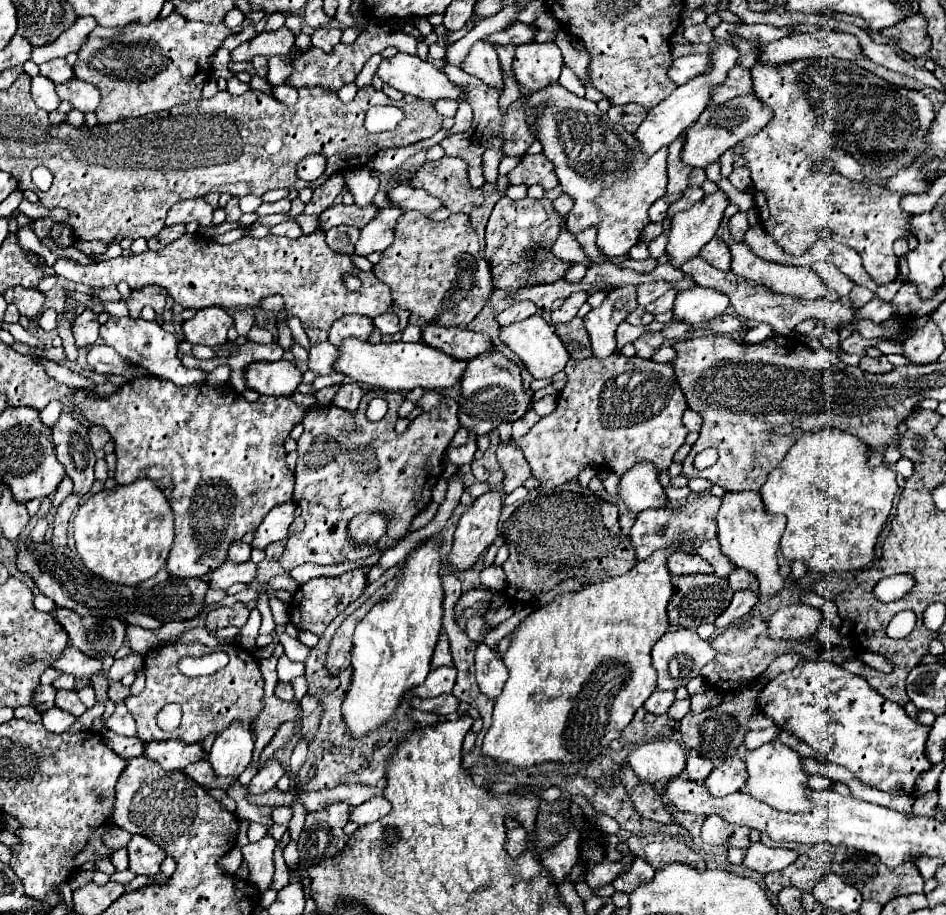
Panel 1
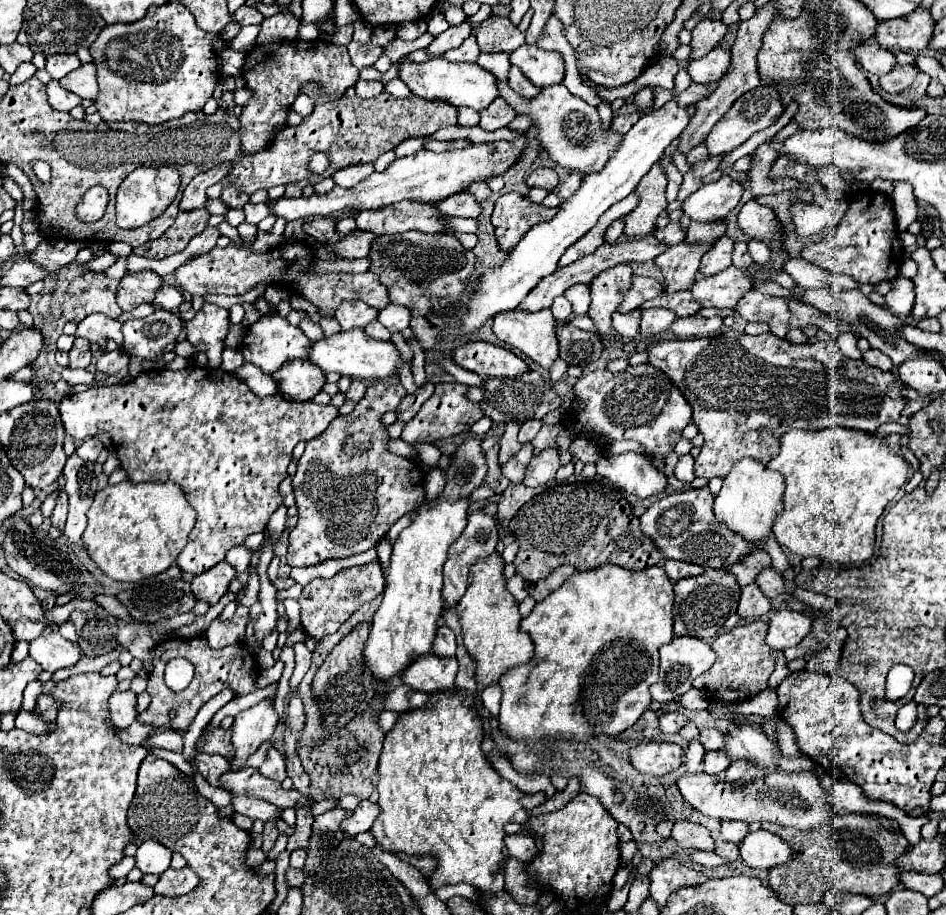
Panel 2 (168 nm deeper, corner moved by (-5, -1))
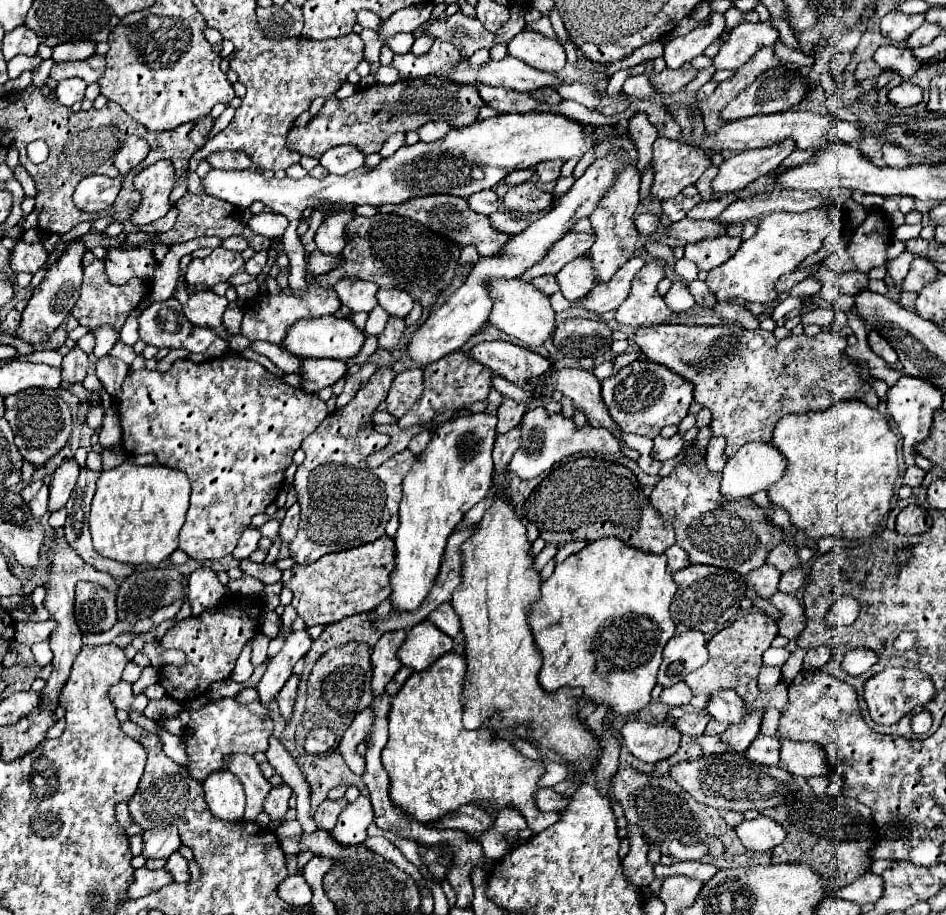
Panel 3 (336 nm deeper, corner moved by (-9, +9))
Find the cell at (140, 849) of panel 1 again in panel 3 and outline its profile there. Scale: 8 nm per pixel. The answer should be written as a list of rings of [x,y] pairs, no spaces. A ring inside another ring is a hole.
[[[155,827],[143,833],[143,857],[145,859],[167,859],[181,845],[175,827]]]

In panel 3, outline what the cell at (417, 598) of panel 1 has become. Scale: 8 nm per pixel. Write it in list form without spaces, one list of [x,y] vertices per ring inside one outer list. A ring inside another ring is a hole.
[[[487,413],[465,415],[443,423],[403,479],[399,529],[395,535],[395,569],[389,595],[393,611],[415,611],[421,607],[437,579],[447,537],[465,513],[487,495],[493,473],[491,449],[497,437],[495,425],[497,417]]]

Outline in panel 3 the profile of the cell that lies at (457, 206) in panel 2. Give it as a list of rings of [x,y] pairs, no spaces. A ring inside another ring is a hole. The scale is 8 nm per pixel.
[[[485,189],[481,193],[473,193],[473,197],[467,197],[467,205],[469,209],[483,213],[483,215],[491,215],[493,211],[499,209],[499,197],[495,195],[493,189]]]

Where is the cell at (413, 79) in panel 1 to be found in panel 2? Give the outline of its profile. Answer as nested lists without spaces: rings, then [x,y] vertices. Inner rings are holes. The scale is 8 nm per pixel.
[[[441,57],[425,63],[409,63],[405,59],[399,77],[407,83],[411,93],[417,97],[431,99],[431,101],[441,99],[441,101],[449,101],[455,107],[471,107],[475,111],[485,109],[499,95],[497,77],[491,71],[479,67],[477,63],[451,63]]]

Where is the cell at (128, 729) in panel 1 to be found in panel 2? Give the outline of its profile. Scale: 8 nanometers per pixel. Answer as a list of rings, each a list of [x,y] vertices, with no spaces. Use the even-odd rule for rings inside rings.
[[[133,691],[113,693],[109,699],[109,717],[115,727],[129,727],[137,719],[137,695]]]

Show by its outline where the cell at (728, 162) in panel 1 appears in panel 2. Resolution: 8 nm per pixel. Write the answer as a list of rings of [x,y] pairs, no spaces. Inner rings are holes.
[[[723,175],[717,183],[701,185],[699,191],[683,201],[683,211],[693,221],[717,221],[725,219],[731,209],[741,201],[743,185]]]

